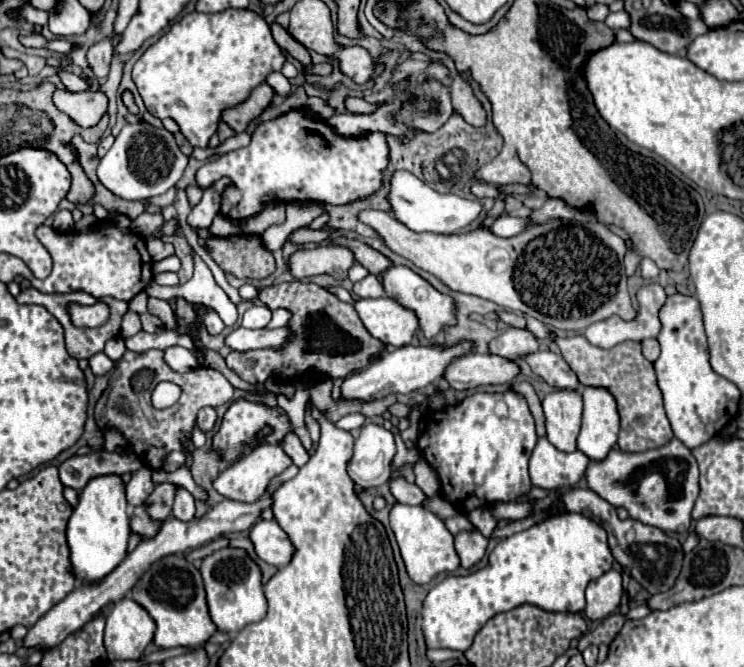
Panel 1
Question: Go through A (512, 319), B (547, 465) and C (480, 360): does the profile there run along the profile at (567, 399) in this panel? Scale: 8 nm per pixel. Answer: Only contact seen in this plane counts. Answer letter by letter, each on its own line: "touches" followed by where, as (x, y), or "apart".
A: apart
B: touches (556, 447)
C: apart

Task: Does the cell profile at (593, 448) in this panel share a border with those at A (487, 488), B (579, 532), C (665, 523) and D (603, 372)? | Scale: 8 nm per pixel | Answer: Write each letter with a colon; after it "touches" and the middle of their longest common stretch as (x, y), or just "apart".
A: apart
B: apart
C: touches (604, 456)
D: touches (616, 403)

